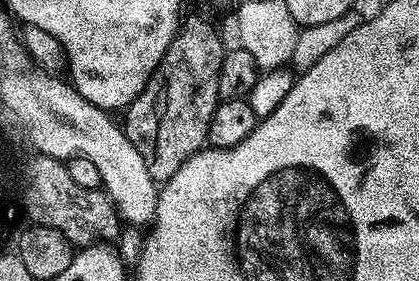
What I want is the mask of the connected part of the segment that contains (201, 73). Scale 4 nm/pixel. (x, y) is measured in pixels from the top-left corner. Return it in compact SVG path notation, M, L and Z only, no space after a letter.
M206 19L181 20L179 29L174 35L174 40L168 45L160 65L152 73L148 85L136 97L136 101L125 108L126 123L124 130L126 136L136 145L136 153L144 157L144 165L148 165L148 173L154 178L155 183L162 185L173 177L176 169L184 165L197 151L207 146L208 125L212 121L212 113L218 108L218 82L220 81L220 65L224 46L218 31Z

